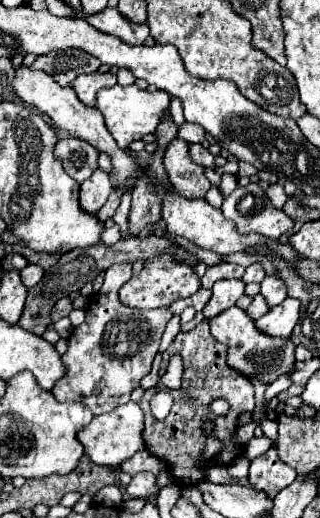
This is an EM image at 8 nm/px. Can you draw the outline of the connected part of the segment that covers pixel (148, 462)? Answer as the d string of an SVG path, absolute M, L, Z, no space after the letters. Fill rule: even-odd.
M143 451L139 455L133 455L133 459L129 459L127 463L121 463L121 471L129 473L129 475L135 475L139 471L151 471L157 475L161 471L161 467L159 467L159 459L155 455L151 455L149 451Z

